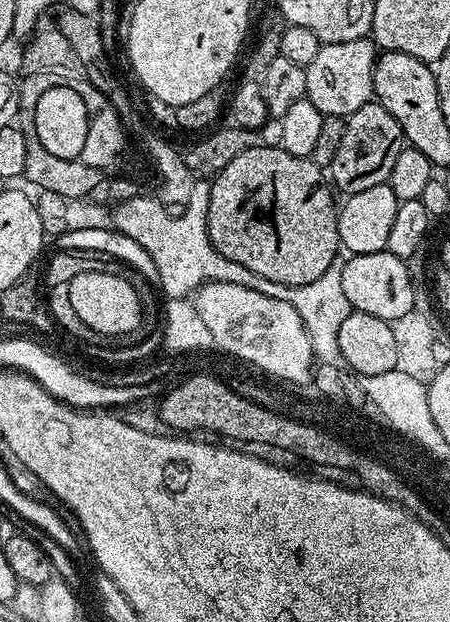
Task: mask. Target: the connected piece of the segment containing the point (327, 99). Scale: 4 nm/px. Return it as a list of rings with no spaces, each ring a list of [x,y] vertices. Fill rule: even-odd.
[[[369,37],[351,39],[347,43],[322,44],[319,55],[306,68],[307,91],[305,96],[326,117],[350,117],[359,107],[374,100],[373,68],[379,49]]]

